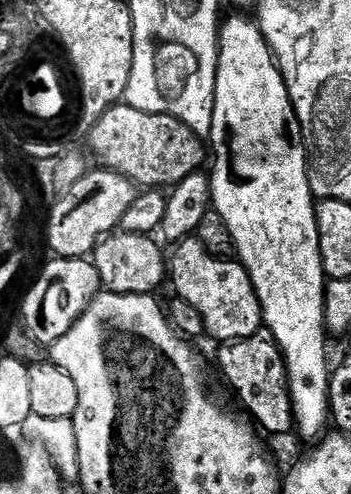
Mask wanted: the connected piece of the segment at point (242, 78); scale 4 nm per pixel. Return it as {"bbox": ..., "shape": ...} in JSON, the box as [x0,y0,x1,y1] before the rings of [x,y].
{"bbox":[208,17,332,443],"shape":[[[230,17],[221,22],[214,114],[208,145],[212,150],[212,161],[214,157],[214,173],[209,174],[213,212],[218,213],[220,219],[228,223],[228,231],[232,231],[234,252],[252,279],[265,328],[278,344],[278,350],[286,361],[296,433],[309,443],[317,442],[327,428],[325,425],[328,425],[332,365],[326,362],[328,278],[320,255],[318,220],[314,214],[316,198],[310,190],[302,128],[294,105],[290,102],[286,81],[278,69],[278,62],[274,59],[270,44],[266,42],[266,36],[251,18],[249,21],[246,17]]]}

